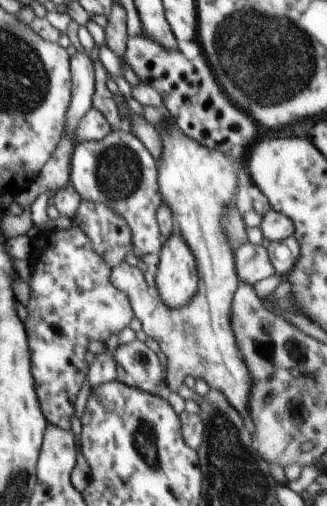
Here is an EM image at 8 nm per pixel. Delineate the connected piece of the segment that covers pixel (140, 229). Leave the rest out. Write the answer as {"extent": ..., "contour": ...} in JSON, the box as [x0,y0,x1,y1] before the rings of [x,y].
{"extent":[70,130,164,256],"contour":[[[115,130],[103,139],[76,143],[70,161],[70,184],[83,200],[103,202],[125,218],[131,228],[133,253],[161,256],[162,233],[156,217],[164,202],[159,191],[158,161],[131,131]]]}

